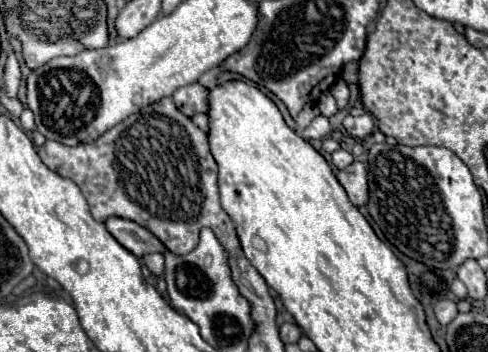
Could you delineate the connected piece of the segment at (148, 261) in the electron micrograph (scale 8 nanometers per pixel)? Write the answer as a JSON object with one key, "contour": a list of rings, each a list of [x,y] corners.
{"contour":[[[145,254],[143,258],[141,258],[141,262],[157,276],[157,282],[159,282],[159,292],[167,298],[167,292],[165,292],[165,280],[163,280],[163,264],[165,264],[165,260],[163,260],[163,256],[161,254]]]}

